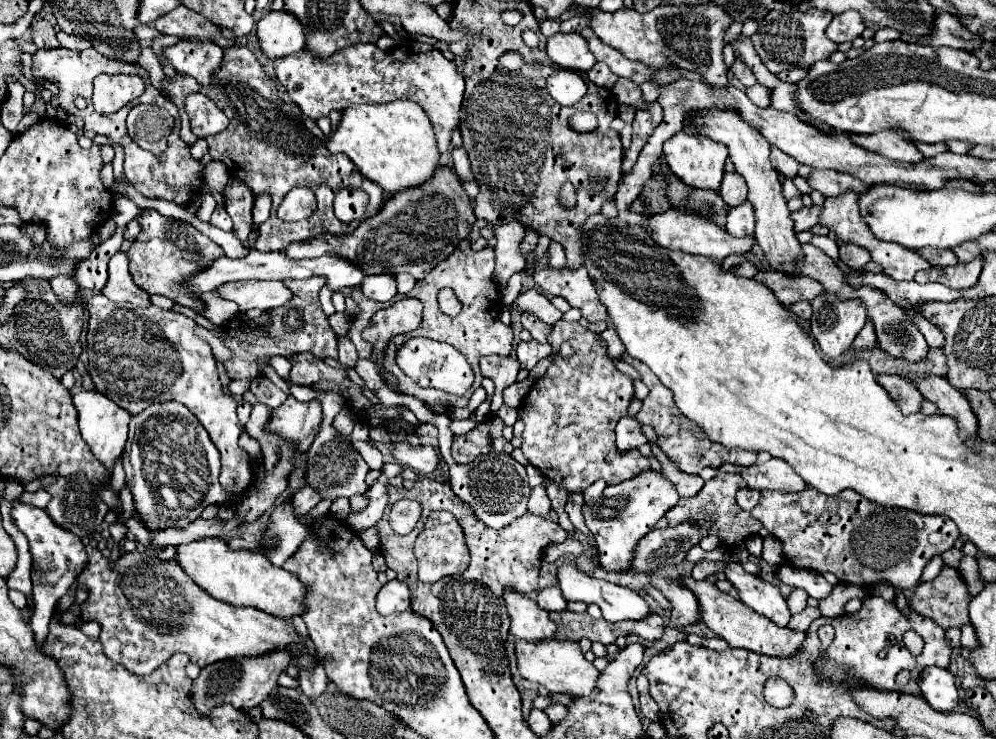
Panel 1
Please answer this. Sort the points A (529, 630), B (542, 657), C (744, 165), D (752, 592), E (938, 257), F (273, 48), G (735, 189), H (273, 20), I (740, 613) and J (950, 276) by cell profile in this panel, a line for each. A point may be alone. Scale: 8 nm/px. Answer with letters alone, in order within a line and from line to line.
A
B
C
D
E
F H
G
I
J

